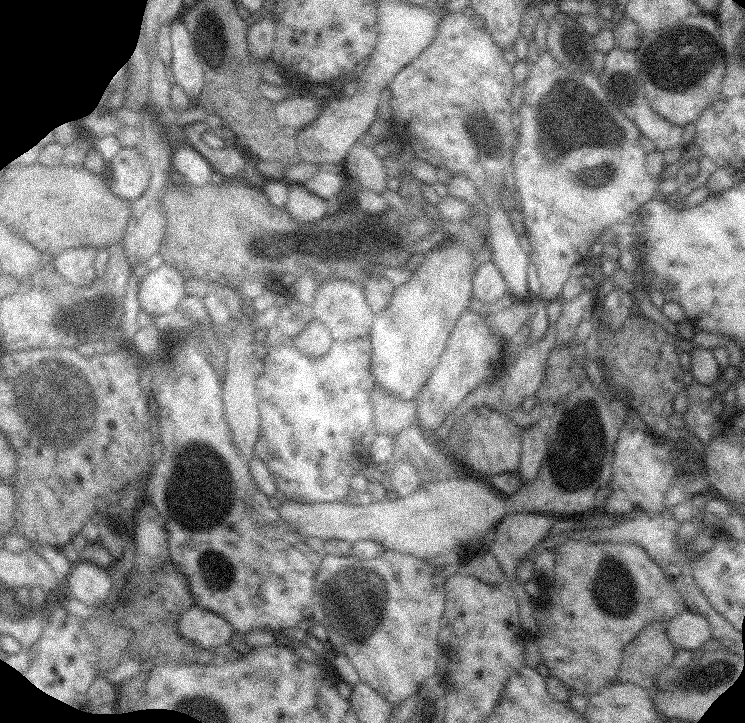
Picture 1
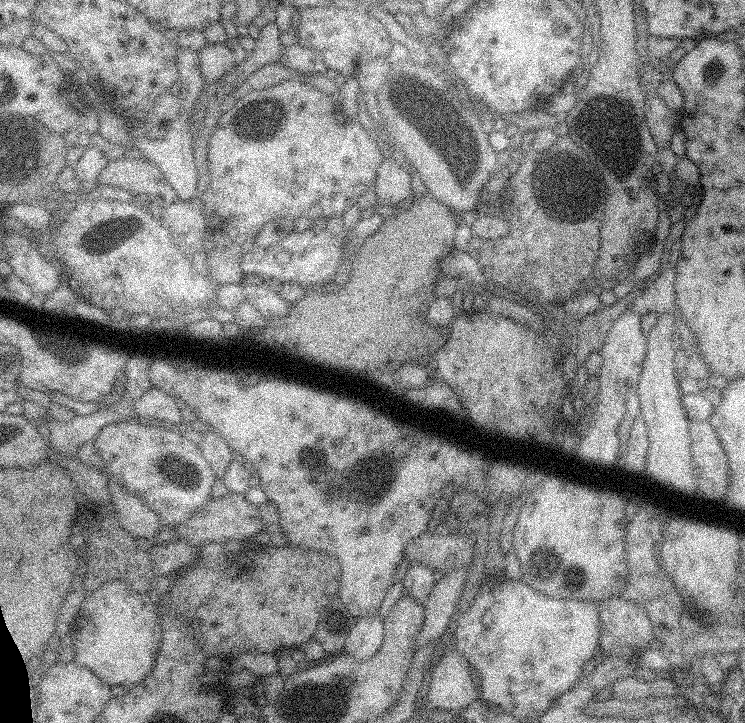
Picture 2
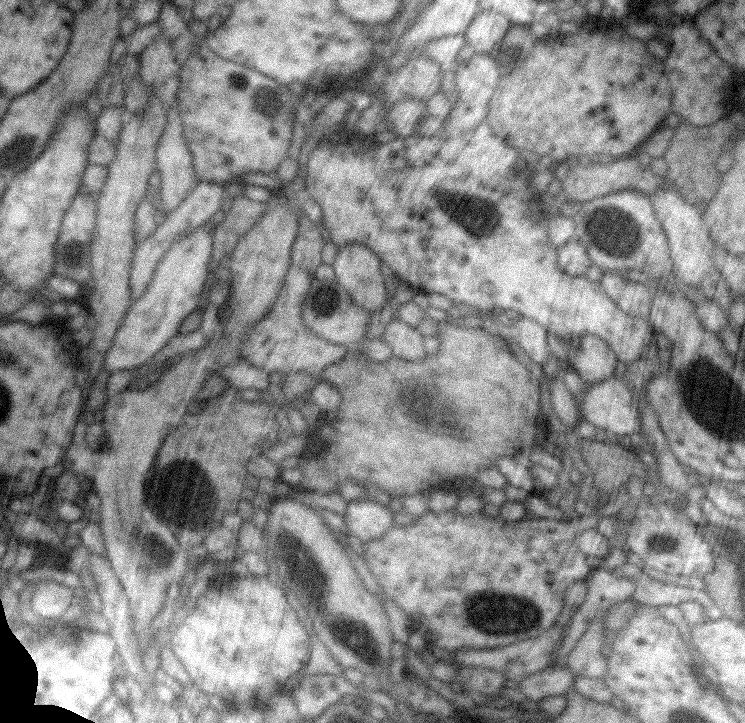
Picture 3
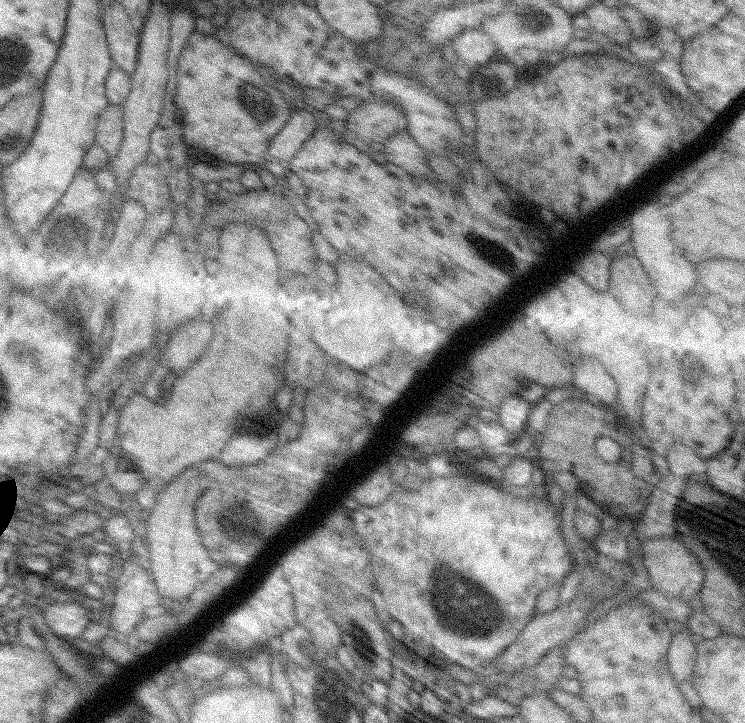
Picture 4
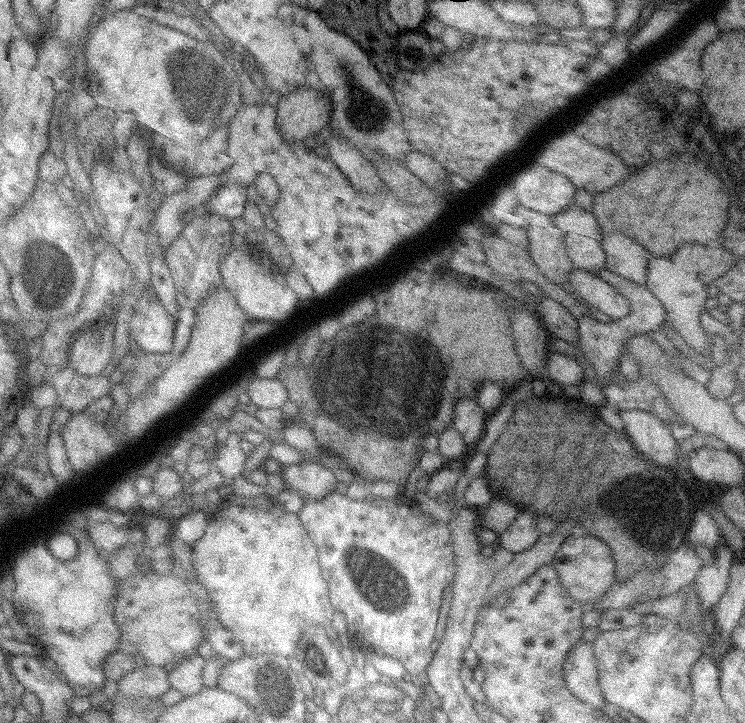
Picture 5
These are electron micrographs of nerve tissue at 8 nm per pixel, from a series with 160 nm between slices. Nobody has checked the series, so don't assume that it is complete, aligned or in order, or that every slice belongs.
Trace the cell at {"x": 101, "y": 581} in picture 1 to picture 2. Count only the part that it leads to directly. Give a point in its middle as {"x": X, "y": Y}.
{"x": 365, "y": 639}

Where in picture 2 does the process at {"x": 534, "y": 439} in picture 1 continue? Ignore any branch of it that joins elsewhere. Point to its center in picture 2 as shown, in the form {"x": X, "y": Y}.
{"x": 624, "y": 352}

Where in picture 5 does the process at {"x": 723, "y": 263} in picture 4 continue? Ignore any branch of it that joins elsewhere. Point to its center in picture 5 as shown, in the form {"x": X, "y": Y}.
{"x": 696, "y": 264}

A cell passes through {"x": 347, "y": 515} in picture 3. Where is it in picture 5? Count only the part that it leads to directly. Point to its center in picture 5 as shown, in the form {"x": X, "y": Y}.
{"x": 312, "y": 481}

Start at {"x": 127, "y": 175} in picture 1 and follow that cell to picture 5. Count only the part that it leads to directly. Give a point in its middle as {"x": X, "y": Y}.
{"x": 594, "y": 290}

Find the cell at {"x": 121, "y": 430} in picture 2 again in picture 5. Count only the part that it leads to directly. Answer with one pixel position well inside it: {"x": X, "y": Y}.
{"x": 541, "y": 190}

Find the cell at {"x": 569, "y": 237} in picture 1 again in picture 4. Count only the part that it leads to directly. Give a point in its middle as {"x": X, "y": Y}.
{"x": 305, "y": 553}

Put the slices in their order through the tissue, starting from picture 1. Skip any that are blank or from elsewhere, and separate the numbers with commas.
1, 5, 4, 3, 2

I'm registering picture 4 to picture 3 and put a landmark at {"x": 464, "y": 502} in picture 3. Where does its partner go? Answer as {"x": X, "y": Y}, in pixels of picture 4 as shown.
{"x": 461, "y": 472}

